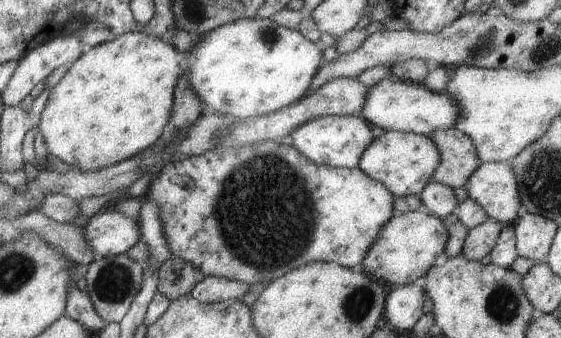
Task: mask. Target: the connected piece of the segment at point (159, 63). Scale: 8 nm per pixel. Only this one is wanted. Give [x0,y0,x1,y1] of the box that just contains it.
[35,33,187,171]

